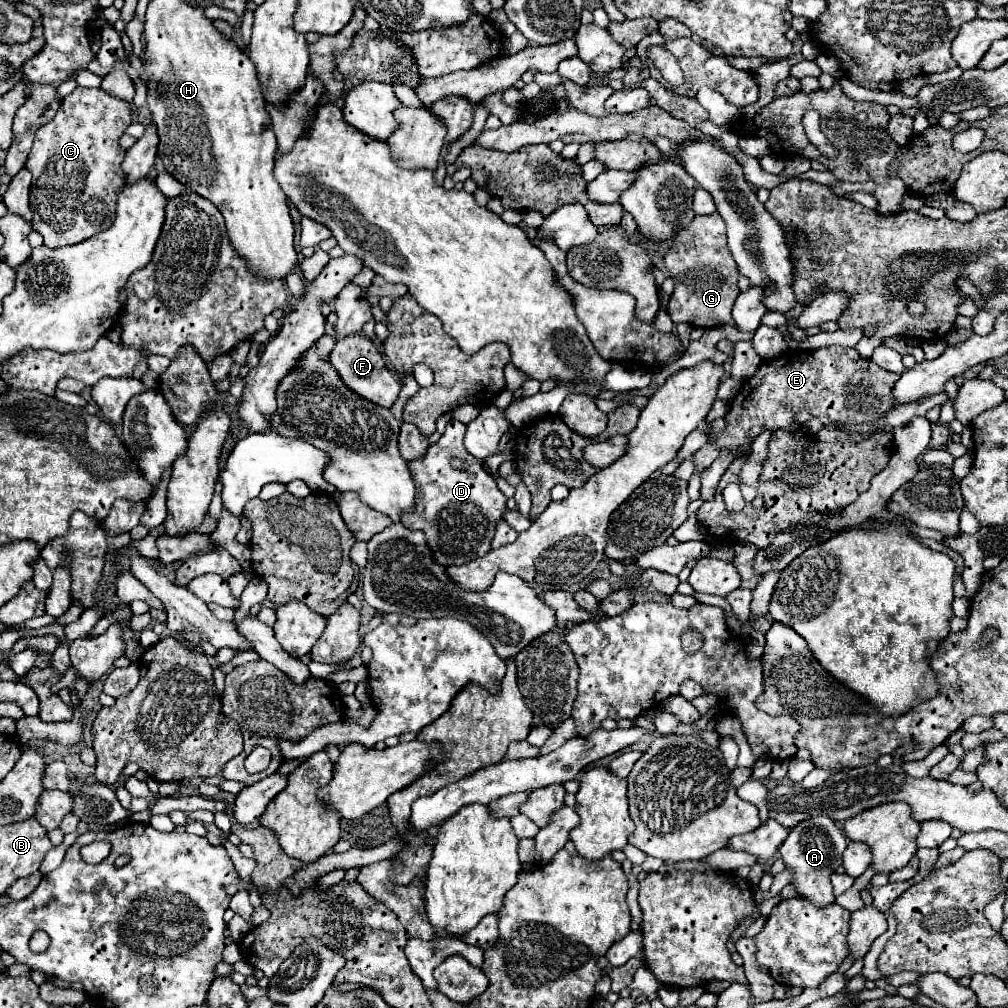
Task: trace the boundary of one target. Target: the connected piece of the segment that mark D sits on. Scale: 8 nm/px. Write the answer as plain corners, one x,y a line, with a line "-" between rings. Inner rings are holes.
451,419
441,439
429,445
423,457
409,461
417,495
415,509
401,515
401,523
409,529
423,529
427,543
433,547
435,557
439,557
443,565
463,565
483,557
491,549
495,521
499,521
503,509
507,509
505,495
499,491
493,477
485,471
483,461
467,453
463,447
463,437
465,425
457,419
-
453,459
463,461
461,471
451,465

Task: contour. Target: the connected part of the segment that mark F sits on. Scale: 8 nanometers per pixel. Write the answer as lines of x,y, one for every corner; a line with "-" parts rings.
361,333
339,339
335,343
335,349
331,351
331,363
335,365
335,369
343,377
343,383
349,389
355,389
355,393
359,393
361,397
365,397
377,405
383,405
383,407
391,407
395,403
399,389
401,389
401,383
387,369
385,359
379,353
379,349
369,339
365,339

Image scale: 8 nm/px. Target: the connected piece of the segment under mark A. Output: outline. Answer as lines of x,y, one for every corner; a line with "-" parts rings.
823,817
821,825
811,821
811,819
805,819
789,831
789,837
779,847
779,853
785,861
785,865
789,869
793,869
793,873
795,873
793,883
797,885
797,891
801,897
813,901
815,905
827,905
827,903
835,901
829,875
841,867
845,845
847,845
845,833
829,817

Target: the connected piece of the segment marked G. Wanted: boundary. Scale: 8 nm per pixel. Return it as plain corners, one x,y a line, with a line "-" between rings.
719,213
695,215
691,225
675,237
675,243
665,255
665,267
675,281
675,291
667,305
673,323
689,323
693,327
733,325
731,309
739,295
739,271
727,247
725,221

